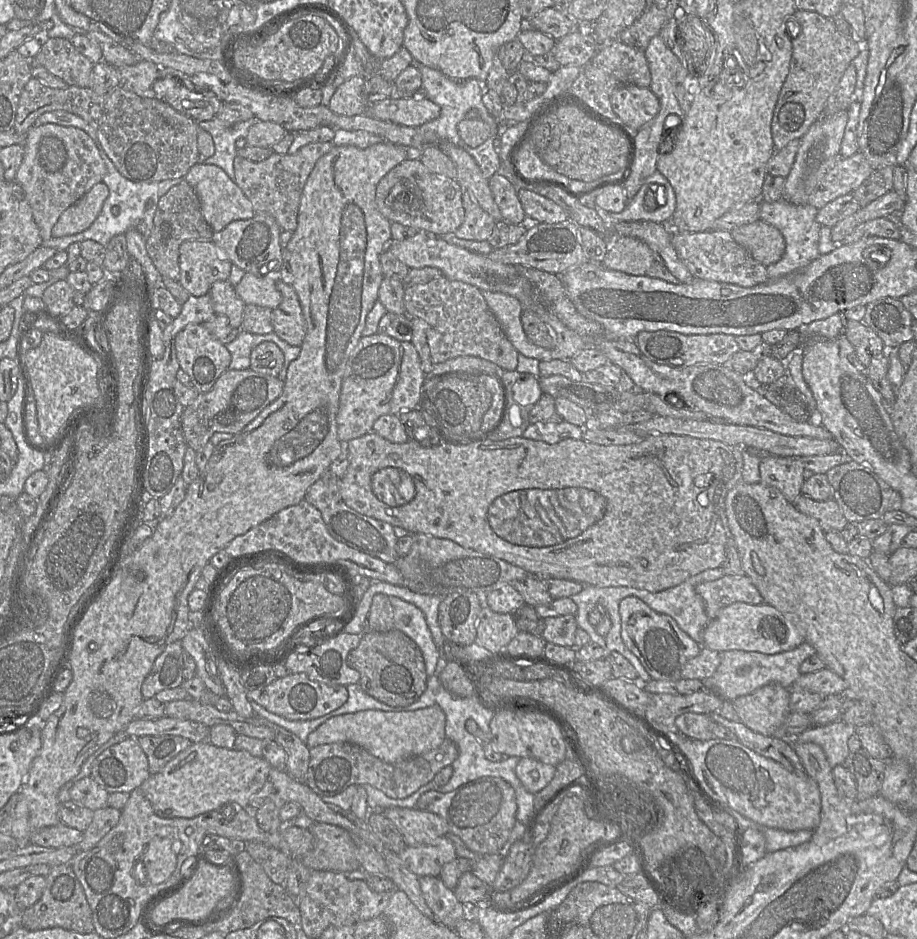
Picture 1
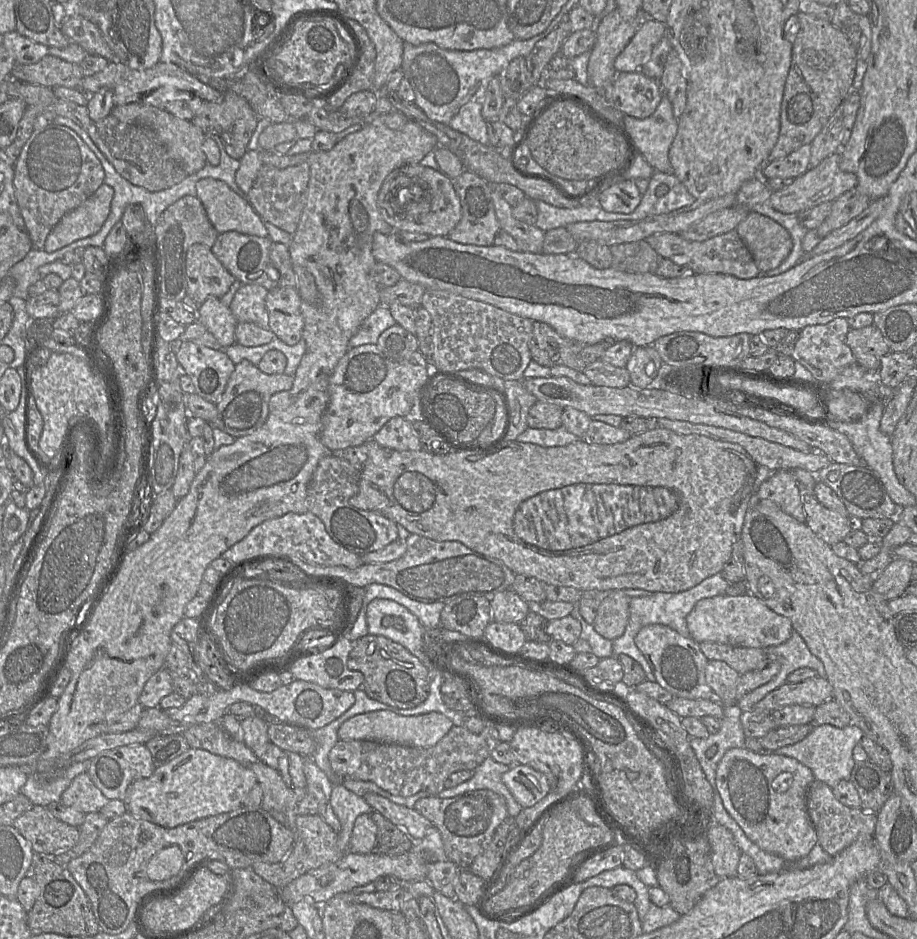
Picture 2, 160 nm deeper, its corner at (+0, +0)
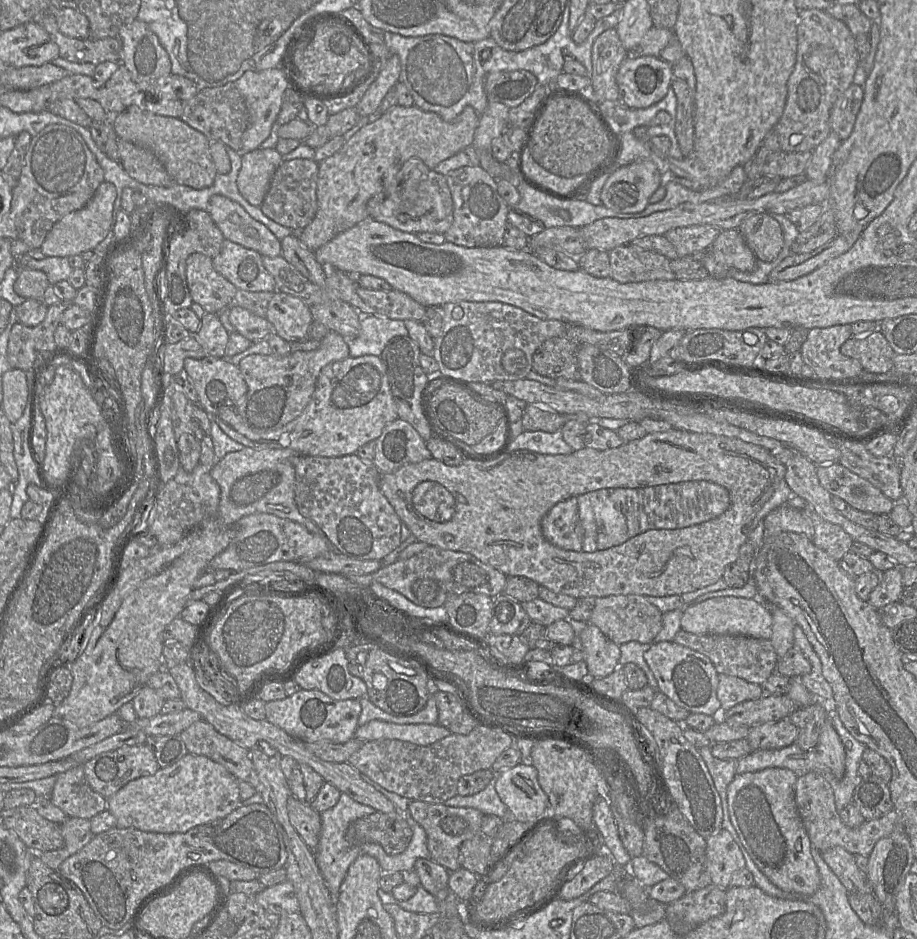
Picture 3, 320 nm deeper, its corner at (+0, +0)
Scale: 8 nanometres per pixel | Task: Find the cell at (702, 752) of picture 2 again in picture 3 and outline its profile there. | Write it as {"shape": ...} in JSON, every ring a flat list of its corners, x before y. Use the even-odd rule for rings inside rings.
{"shape":[[712,742,709,746,699,748,699,753,705,761,714,785,720,795,723,810,722,828,726,829,738,846,743,846,729,815,727,788,735,777,736,759,719,759,712,755,711,748,717,742]]}

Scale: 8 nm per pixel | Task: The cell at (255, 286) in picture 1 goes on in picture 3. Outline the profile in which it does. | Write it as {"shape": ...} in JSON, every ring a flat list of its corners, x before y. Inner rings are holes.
{"shape":[[238,306,230,310,229,320,235,331,252,343,266,339,271,332,274,332,272,324,266,317,256,316,250,311]]}

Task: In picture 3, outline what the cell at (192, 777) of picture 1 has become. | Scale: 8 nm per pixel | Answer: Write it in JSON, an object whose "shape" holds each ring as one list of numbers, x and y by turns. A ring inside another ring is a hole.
{"shape":[[187,753,176,763,150,776,140,777,123,786,107,799,107,810,113,814,118,828,133,827,146,832,185,833,203,824,221,819,241,806,239,780,222,764,204,755]]}

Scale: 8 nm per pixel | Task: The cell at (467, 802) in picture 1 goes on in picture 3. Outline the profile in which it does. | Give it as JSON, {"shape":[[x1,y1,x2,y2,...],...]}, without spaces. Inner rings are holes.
{"shape":[[411,801,407,813,425,830,427,848,432,861,443,866,449,872,454,872,462,867,460,847,464,841,472,838,480,828,483,817,482,812,469,807,450,807,445,804]]}

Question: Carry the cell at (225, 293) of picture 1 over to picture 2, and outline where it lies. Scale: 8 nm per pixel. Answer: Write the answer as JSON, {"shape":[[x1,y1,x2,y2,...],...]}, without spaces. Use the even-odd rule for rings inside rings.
{"shape":[[208,297,199,305,197,320,216,338,222,348,236,343,235,327,238,321,219,298]]}

